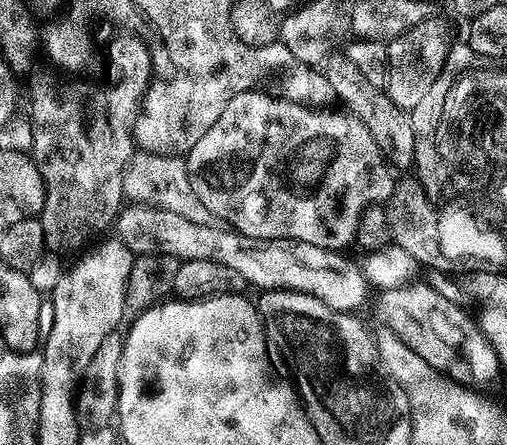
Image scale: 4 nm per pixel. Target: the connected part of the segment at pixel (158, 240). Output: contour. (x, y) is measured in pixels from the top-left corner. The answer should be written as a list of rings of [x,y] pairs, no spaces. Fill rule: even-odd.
[[[130,204],[120,212],[117,218],[118,240],[124,241],[132,251],[132,254],[160,253],[169,255],[181,261],[193,259],[209,259],[213,263],[225,263],[225,267],[233,267],[237,275],[248,286],[256,285],[259,291],[290,291],[293,293],[310,293],[312,297],[321,299],[325,307],[335,309],[338,313],[359,311],[363,300],[367,297],[369,286],[362,268],[351,261],[346,261],[340,252],[322,249],[313,243],[294,241],[293,239],[281,239],[280,241],[260,241],[253,243],[252,238],[244,237],[236,233],[230,227],[220,227],[218,224],[202,225],[201,223],[189,223],[185,215],[177,215],[173,211],[156,209],[150,206]]]

